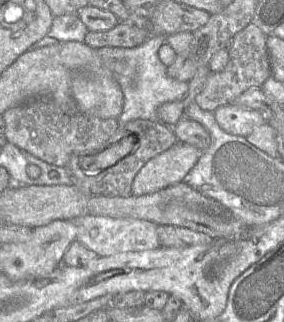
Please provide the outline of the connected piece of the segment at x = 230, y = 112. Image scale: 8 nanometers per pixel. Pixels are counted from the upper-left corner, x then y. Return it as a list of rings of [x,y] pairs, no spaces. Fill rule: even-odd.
[[[229,103],[217,108],[214,116],[220,127],[229,134],[246,137],[254,128],[266,124],[263,115],[254,109]]]

